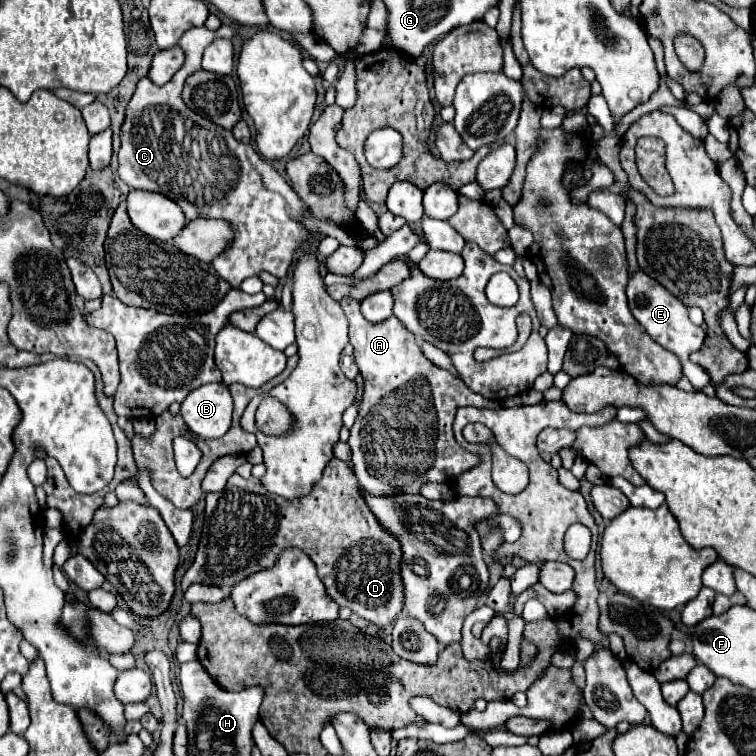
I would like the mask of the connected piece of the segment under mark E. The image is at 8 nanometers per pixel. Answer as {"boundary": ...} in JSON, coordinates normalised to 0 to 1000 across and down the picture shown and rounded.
{"boundary":[[[843,358],[835,369],[832,369],[832,377],[829,377],[829,393],[832,393],[832,409],[837,414],[837,419],[845,425],[845,430],[856,438],[856,443],[877,456],[880,462],[893,467],[901,480],[903,480],[903,491],[906,491],[906,499],[914,504],[914,509],[919,516],[926,517],[938,507],[938,496],[919,480],[911,478],[911,470],[914,467],[925,464],[925,459],[930,456],[930,448],[933,448],[933,435],[925,433],[925,430],[917,430],[909,419],[909,406],[896,396],[890,393],[882,382],[877,382],[869,372],[864,372],[861,366],[856,366],[851,358]]]}

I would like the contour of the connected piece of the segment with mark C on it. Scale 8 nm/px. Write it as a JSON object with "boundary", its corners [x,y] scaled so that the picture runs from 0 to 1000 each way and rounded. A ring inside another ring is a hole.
{"boundary":[[[292,33],[287,41],[276,41],[274,36],[247,38],[234,57],[234,62],[239,62],[239,67],[245,70],[245,86],[229,99],[229,104],[216,115],[208,115],[194,104],[187,104],[181,110],[181,118],[165,147],[165,160],[160,165],[157,234],[176,250],[194,250],[221,258],[239,271],[247,290],[300,290],[311,303],[311,316],[303,329],[282,345],[282,353],[306,380],[316,380],[319,372],[324,372],[327,366],[343,366],[348,358],[377,369],[390,332],[403,321],[419,321],[433,311],[422,306],[409,306],[403,300],[401,290],[414,290],[414,284],[409,282],[409,276],[403,276],[403,269],[398,266],[398,261],[393,261],[377,234],[372,234],[353,213],[348,213],[332,192],[311,187],[306,173],[279,163],[271,155],[263,155],[239,134],[239,118],[245,104],[261,91],[266,91],[269,65],[287,49],[306,52],[308,44],[311,38],[303,33]]]}

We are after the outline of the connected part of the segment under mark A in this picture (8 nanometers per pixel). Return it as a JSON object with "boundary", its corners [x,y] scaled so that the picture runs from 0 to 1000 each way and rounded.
{"boundary":[[[464,394],[451,397],[451,406],[462,422],[462,454],[470,459],[470,478],[475,491],[483,501],[483,520],[475,538],[475,552],[464,565],[462,591],[464,591],[464,610],[470,615],[470,631],[480,647],[493,655],[522,655],[522,652],[554,652],[557,639],[565,636],[599,636],[607,626],[628,618],[634,604],[610,594],[599,578],[599,554],[607,538],[642,538],[657,541],[663,538],[657,530],[647,530],[634,520],[618,515],[618,509],[599,499],[594,491],[575,485],[552,456],[552,448],[525,419],[515,419],[504,425],[504,430],[488,430],[478,417],[478,401]]]}

